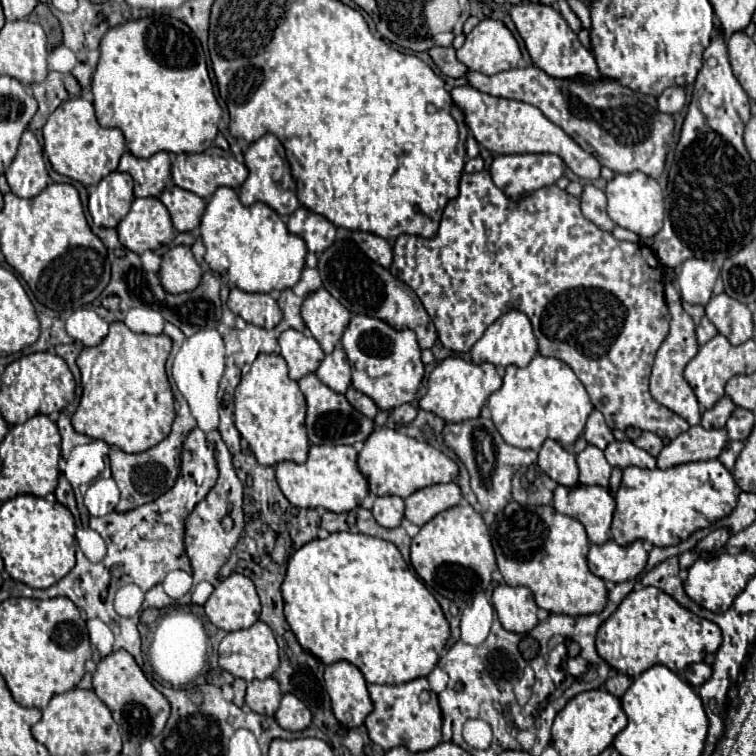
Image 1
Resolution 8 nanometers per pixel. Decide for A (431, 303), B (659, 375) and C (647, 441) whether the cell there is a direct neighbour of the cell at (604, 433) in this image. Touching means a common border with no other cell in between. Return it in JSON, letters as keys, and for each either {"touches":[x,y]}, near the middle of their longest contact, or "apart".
{"A":{"touches":[603,417]},"B":"apart","C":"apart"}

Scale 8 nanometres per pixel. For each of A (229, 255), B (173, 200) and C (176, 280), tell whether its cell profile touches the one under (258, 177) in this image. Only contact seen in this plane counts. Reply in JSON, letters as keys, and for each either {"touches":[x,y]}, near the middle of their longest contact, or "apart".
{"A":{"touches":[256,202]},"B":"apart","C":"apart"}

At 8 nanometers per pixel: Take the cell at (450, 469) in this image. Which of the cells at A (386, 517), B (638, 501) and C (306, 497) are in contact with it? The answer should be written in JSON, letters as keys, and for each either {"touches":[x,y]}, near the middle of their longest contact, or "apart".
{"A":{"touches":[390,494]},"B":"apart","C":{"touches":[361,471]}}

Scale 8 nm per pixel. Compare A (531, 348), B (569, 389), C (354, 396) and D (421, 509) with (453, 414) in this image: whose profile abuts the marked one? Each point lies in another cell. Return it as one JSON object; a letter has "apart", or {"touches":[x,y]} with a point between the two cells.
{"A":{"touches":[487,361]},"B":{"touches":[497,389]},"C":"apart","D":"apart"}

